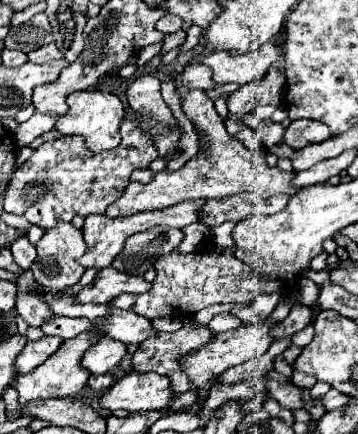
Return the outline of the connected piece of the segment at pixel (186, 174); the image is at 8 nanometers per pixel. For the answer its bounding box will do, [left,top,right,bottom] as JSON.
[105,89,297,217]

